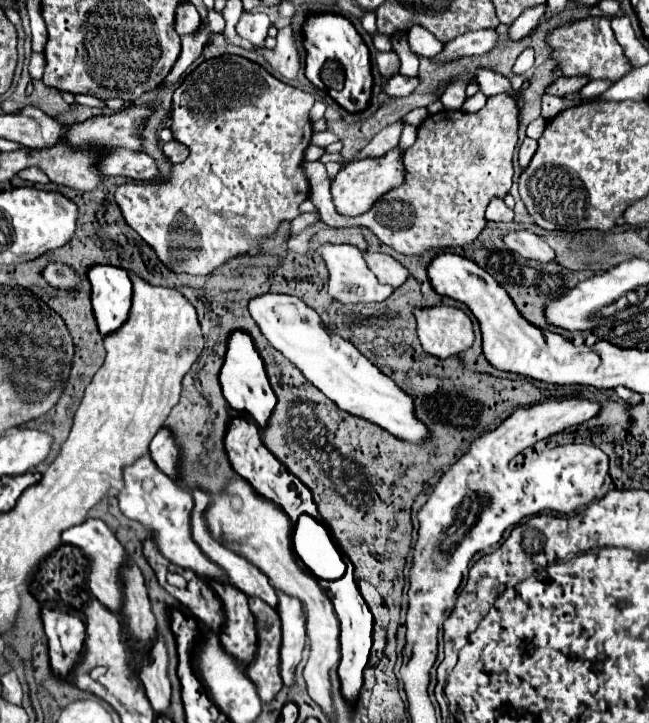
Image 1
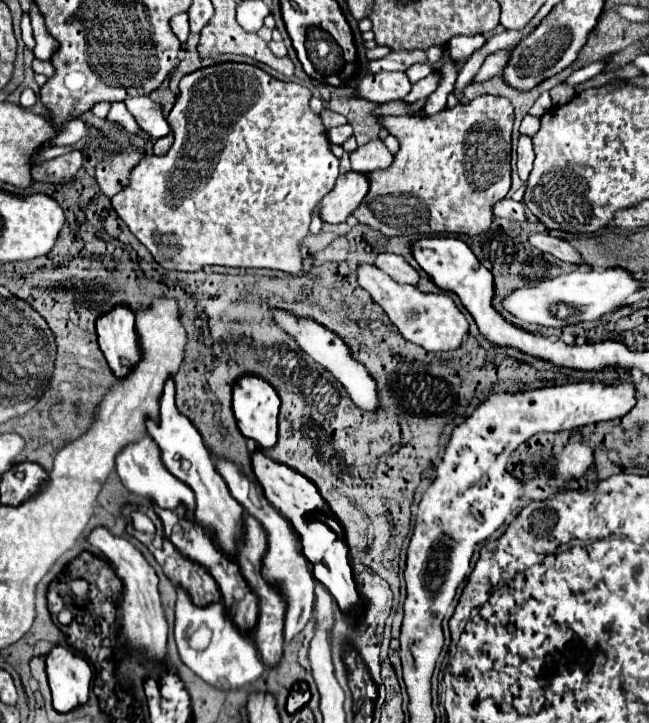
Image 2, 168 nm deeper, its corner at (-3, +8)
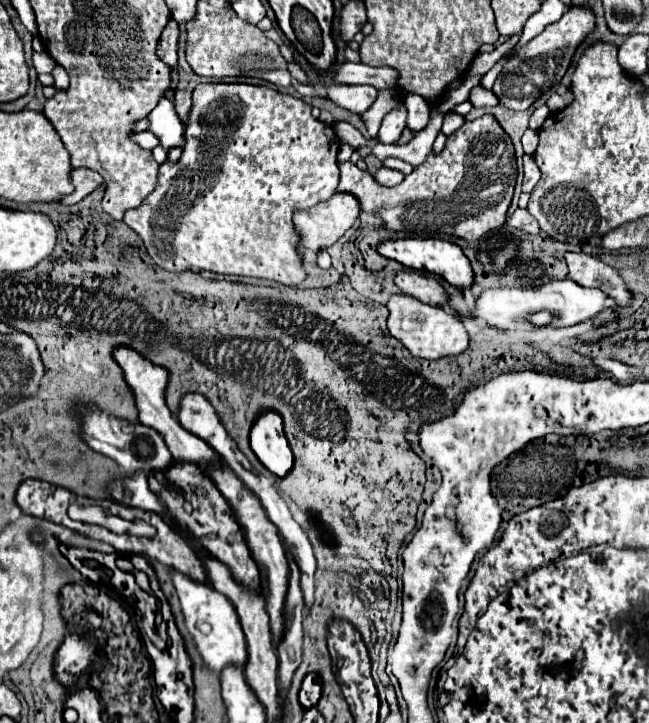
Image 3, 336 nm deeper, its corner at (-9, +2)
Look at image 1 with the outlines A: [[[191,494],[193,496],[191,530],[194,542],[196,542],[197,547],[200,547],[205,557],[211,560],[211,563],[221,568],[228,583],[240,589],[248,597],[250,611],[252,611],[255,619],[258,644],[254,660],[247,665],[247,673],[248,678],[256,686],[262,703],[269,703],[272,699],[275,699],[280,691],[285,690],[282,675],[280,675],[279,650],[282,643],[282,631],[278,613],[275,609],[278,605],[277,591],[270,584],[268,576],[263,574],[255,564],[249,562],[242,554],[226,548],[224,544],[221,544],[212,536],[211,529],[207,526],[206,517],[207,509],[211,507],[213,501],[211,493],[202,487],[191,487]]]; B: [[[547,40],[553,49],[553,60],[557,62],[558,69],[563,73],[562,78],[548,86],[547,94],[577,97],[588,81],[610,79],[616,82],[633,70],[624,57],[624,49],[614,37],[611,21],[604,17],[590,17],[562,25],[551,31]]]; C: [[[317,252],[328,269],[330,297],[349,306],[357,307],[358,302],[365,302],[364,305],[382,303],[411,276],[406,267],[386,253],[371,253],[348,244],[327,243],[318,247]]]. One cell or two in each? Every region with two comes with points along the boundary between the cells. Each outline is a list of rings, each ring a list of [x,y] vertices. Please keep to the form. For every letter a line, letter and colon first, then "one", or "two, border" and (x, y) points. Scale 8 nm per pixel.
A: two, border (248, 597), (250, 595), (259, 597), (274, 609)
B: two, border (563, 77), (582, 74), (589, 80)
C: two, border (363, 250), (363, 260), (375, 278), (380, 283), (391, 285), (394, 288)

